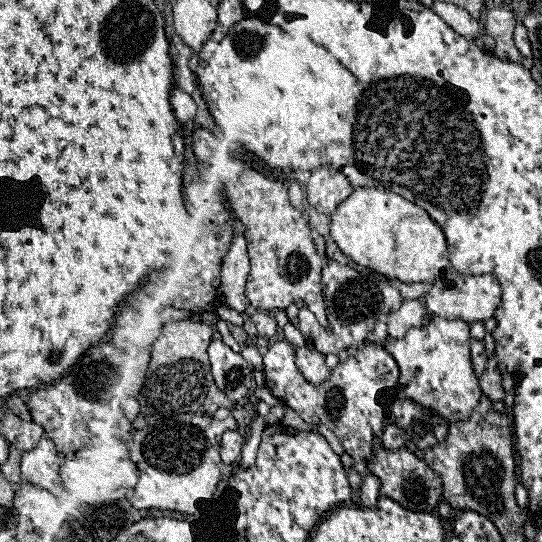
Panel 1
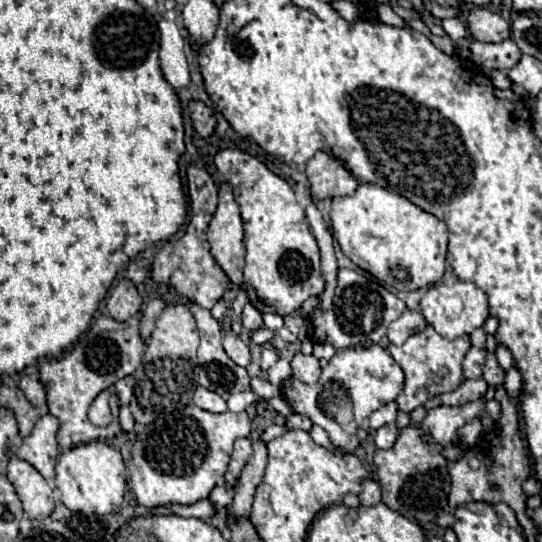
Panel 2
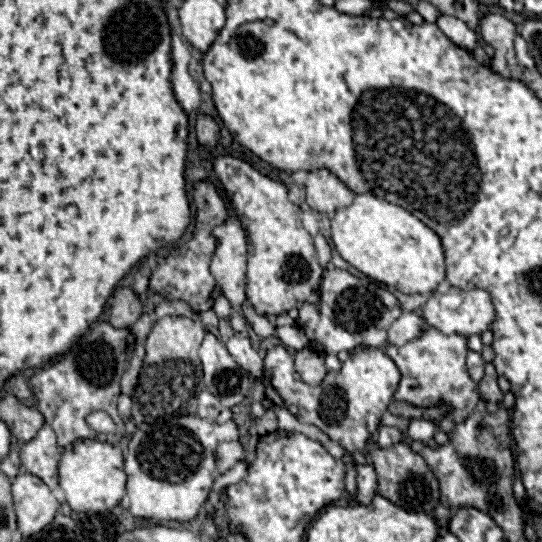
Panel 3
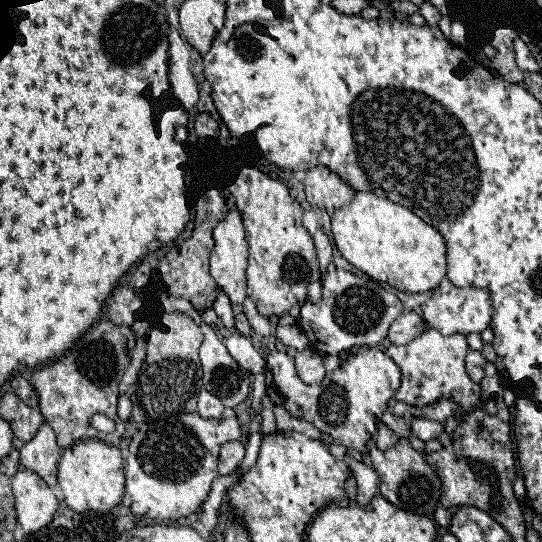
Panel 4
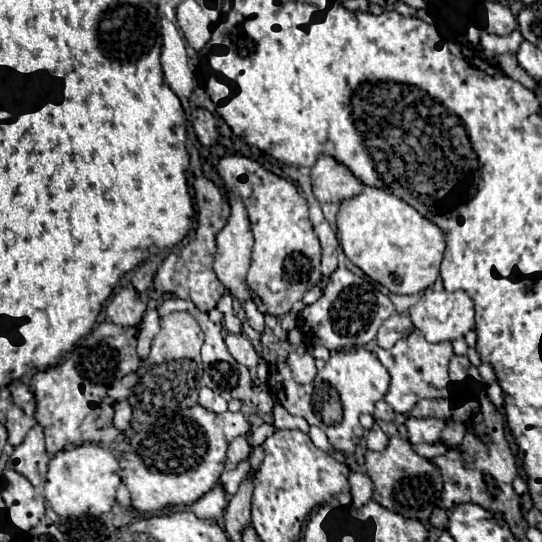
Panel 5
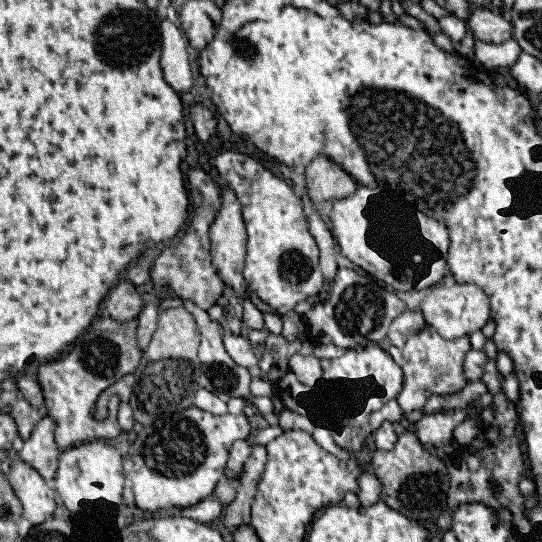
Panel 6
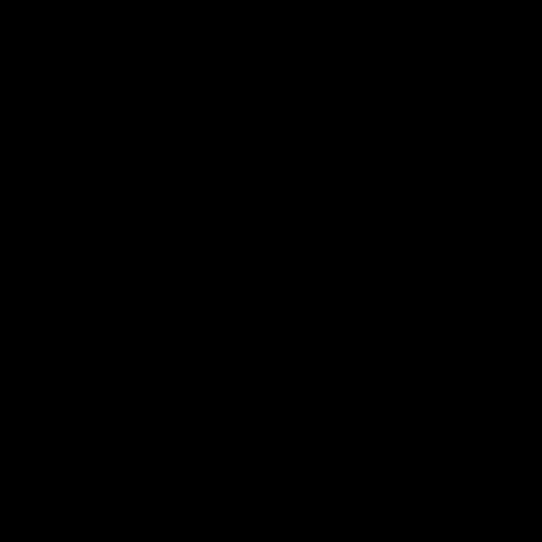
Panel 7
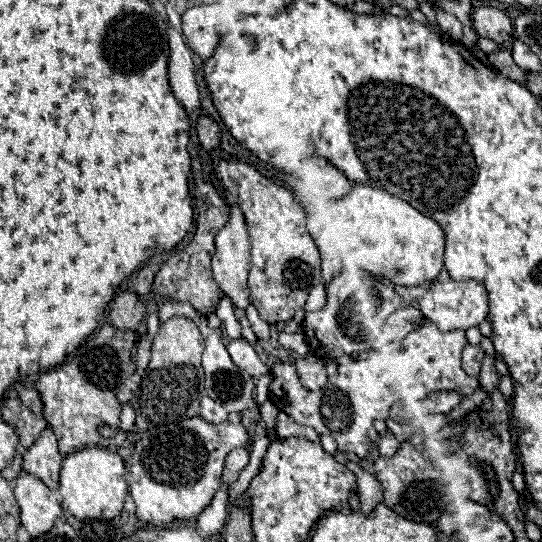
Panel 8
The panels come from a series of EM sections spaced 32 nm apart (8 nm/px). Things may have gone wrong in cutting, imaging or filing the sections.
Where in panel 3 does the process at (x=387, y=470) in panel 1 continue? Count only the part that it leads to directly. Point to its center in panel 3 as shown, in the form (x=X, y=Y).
(x=405, y=479)

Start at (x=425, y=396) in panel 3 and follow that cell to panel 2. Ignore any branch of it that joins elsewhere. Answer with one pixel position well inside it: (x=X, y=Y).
(x=432, y=364)

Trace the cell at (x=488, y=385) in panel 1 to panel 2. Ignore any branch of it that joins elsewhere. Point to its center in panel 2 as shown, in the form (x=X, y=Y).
(x=494, y=376)

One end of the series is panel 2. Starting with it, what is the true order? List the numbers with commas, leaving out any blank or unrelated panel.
2, 6, 5, 8, 4, 3, 1

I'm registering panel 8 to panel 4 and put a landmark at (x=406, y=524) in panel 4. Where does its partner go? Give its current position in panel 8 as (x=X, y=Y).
(x=409, y=530)

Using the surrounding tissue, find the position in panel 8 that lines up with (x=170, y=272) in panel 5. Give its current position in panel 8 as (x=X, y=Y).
(x=170, y=273)

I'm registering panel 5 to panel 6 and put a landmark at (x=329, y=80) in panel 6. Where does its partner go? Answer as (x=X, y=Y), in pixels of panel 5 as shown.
(x=328, y=73)

